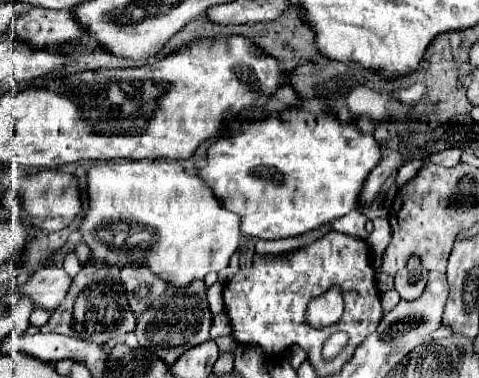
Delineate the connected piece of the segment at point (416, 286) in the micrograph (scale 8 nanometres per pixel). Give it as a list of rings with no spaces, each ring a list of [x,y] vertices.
[[[411,256],[405,268],[395,274],[395,290],[403,300],[415,300],[425,292],[427,286],[427,270],[423,268],[417,256]]]

